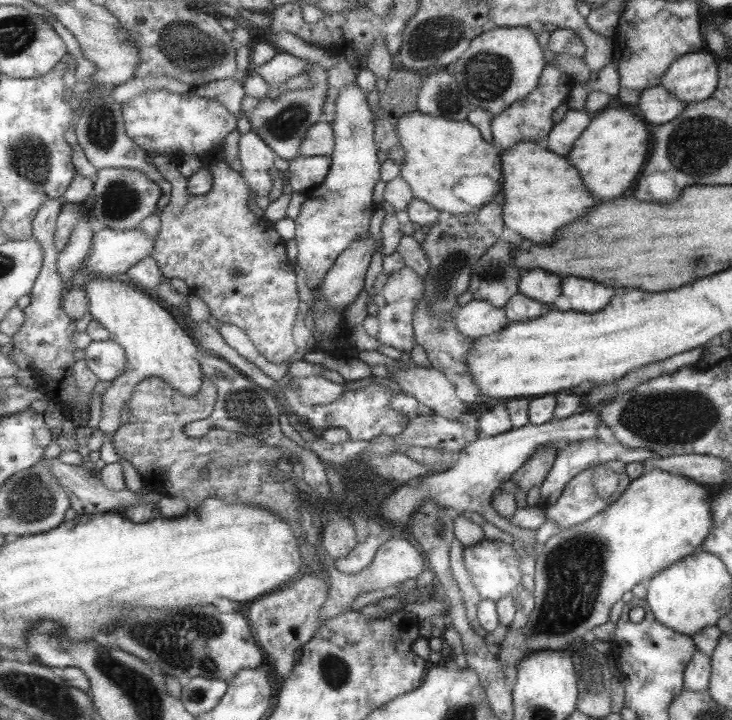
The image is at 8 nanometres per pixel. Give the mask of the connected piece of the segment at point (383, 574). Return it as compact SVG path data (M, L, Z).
M323 528L319 529L320 536L318 545L321 546L321 551L324 557L324 564L328 562L326 570L329 574L332 574L332 590L330 592L330 601L323 608L322 624L326 621L342 615L348 610L353 610L352 605L356 602L356 598L360 594L367 592L374 592L374 590L386 590L386 588L392 588L392 586L401 586L402 582L406 580L412 580L420 578L424 572L426 572L426 558L424 558L424 553L414 546L410 540L406 538L394 538L389 542L386 542L382 548L380 548L374 562L369 566L368 569L362 570L358 573L348 574L340 571L338 566L336 566L335 561L332 560L332 556L326 556L326 552L323 551L324 541L322 538Z

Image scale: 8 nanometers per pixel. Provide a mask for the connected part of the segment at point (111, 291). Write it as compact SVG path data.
M102 276L86 284L90 295L91 313L113 334L128 352L130 366L126 374L118 377L102 395L102 420L100 428L110 439L115 440L122 426L122 412L134 399L137 386L150 378L162 378L178 388L186 396L196 396L205 383L204 368L200 363L202 346L194 336L184 330L176 316L154 300L155 293L132 284L129 280Z

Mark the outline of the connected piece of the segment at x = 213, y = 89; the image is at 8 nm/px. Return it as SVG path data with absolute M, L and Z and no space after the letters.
M234 78L209 82L195 87L191 92L224 103L236 115L243 112L244 100L248 96L245 83Z

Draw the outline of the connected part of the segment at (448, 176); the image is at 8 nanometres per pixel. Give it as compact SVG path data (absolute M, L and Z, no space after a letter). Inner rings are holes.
M418 110L400 118L399 134L402 146L408 152L402 176L412 185L417 197L432 203L440 212L465 215L480 211L482 206L490 203L494 195L501 192L504 186L501 152L482 136L481 130L476 125L472 125L468 120L447 120Z

